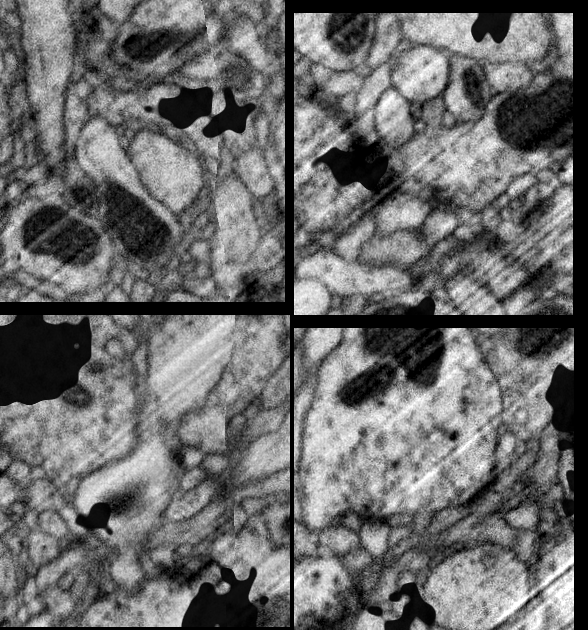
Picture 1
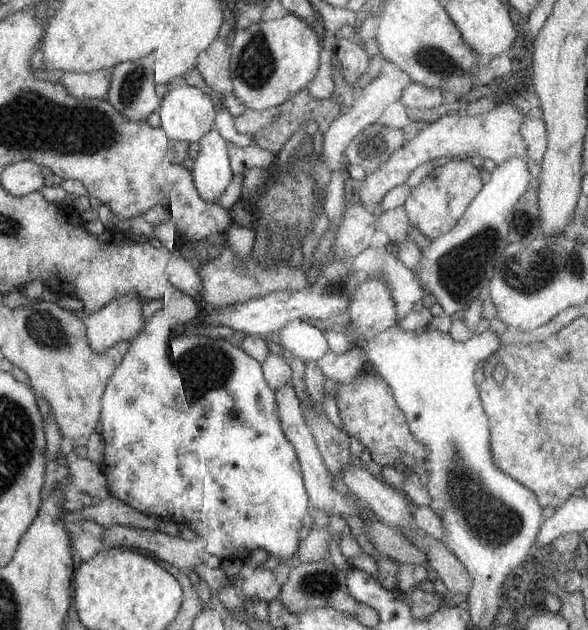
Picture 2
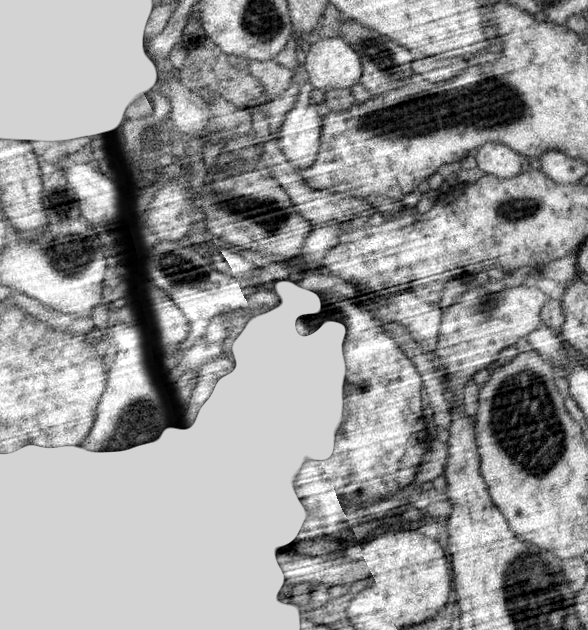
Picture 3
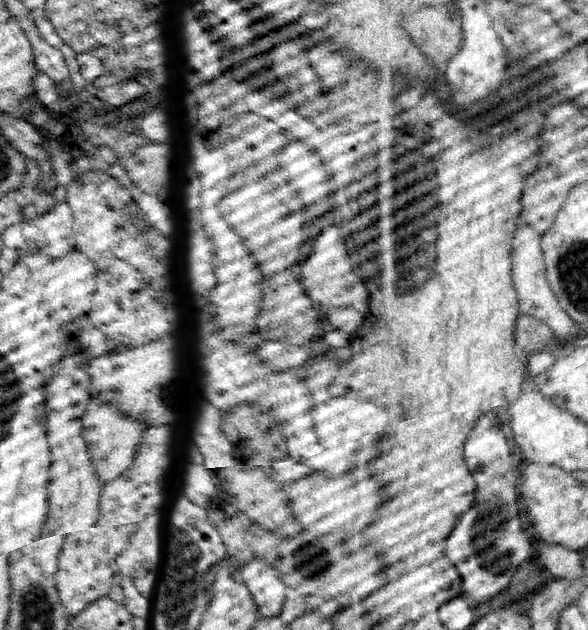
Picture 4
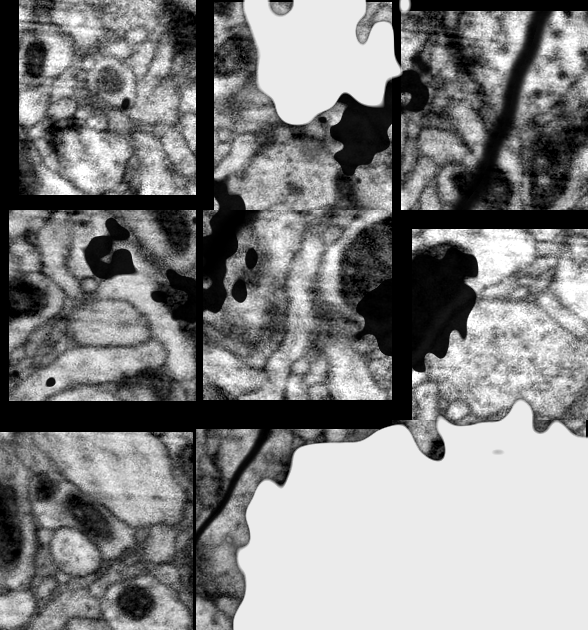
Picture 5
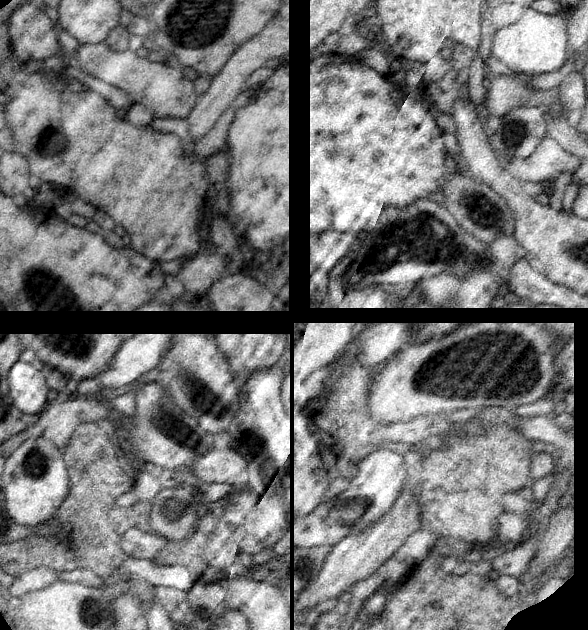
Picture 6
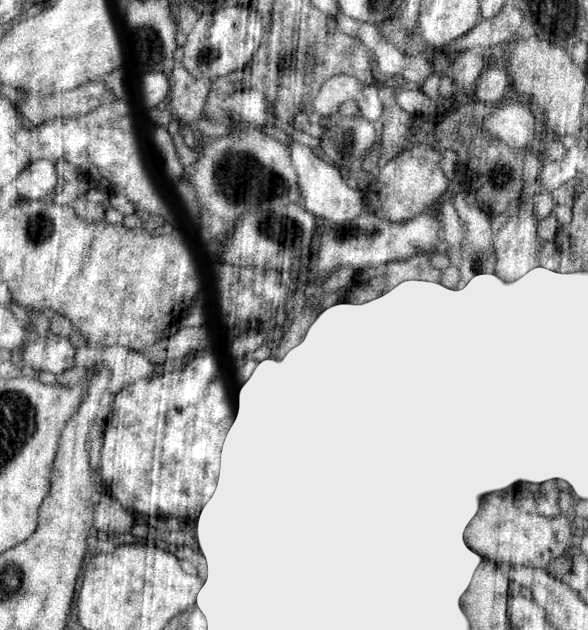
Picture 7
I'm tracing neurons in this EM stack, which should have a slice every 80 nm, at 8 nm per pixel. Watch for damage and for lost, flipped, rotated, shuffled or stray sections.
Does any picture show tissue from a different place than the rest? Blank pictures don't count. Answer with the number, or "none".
4

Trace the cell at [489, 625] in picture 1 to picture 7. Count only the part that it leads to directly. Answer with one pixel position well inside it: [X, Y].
[129, 596]

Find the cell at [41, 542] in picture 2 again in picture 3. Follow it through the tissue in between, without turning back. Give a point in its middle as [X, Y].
[517, 621]

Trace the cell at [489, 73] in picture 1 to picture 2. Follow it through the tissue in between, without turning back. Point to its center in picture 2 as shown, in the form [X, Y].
[94, 86]

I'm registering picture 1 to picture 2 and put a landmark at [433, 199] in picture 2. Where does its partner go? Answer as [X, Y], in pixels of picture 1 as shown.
[180, 170]

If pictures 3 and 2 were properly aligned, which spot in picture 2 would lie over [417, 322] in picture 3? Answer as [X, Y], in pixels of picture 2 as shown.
[106, 342]

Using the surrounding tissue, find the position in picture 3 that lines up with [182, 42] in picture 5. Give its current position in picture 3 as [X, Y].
[159, 32]

